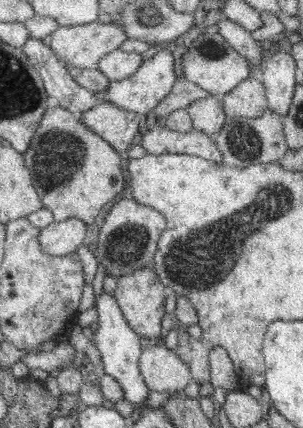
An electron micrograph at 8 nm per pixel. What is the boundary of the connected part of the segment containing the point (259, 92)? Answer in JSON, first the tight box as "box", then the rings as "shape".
{"box":[219,76,268,119],"shape":[[[252,76],[219,98],[226,116],[236,116],[239,119],[259,118],[268,108],[263,83]]]}

